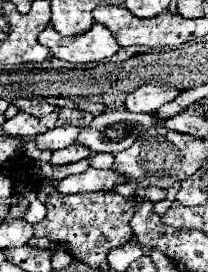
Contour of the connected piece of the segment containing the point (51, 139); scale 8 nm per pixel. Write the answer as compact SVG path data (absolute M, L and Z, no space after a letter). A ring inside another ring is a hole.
M60 126L60 128L52 128L40 136L34 138L36 146L42 148L42 150L60 150L60 148L66 148L70 144L76 142L78 138L78 130L76 126Z

